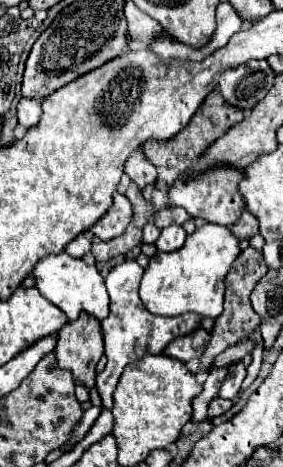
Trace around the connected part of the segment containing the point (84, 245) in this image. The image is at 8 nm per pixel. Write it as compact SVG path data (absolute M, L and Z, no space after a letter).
M78 235L78 239L70 241L64 249L70 257L84 257L90 251L90 241L84 235Z

